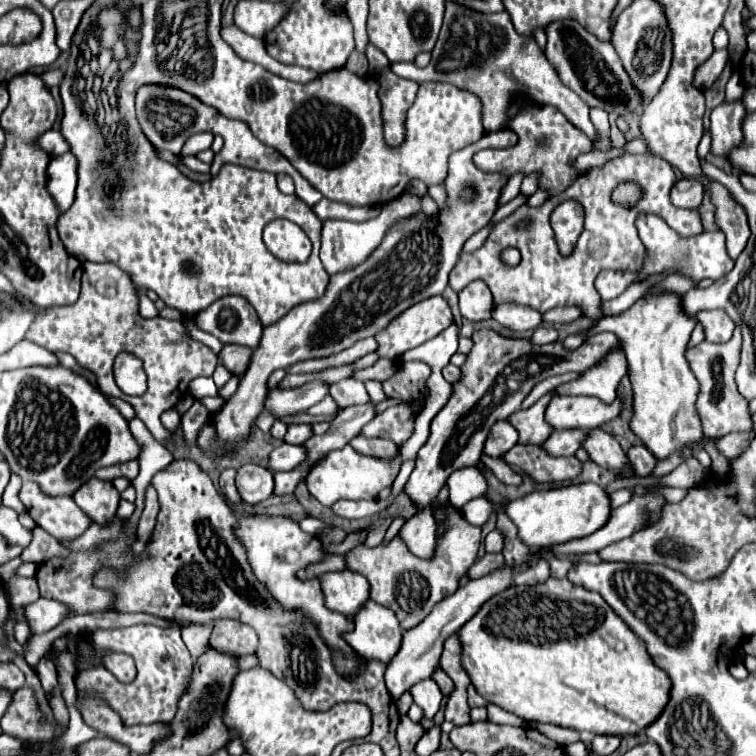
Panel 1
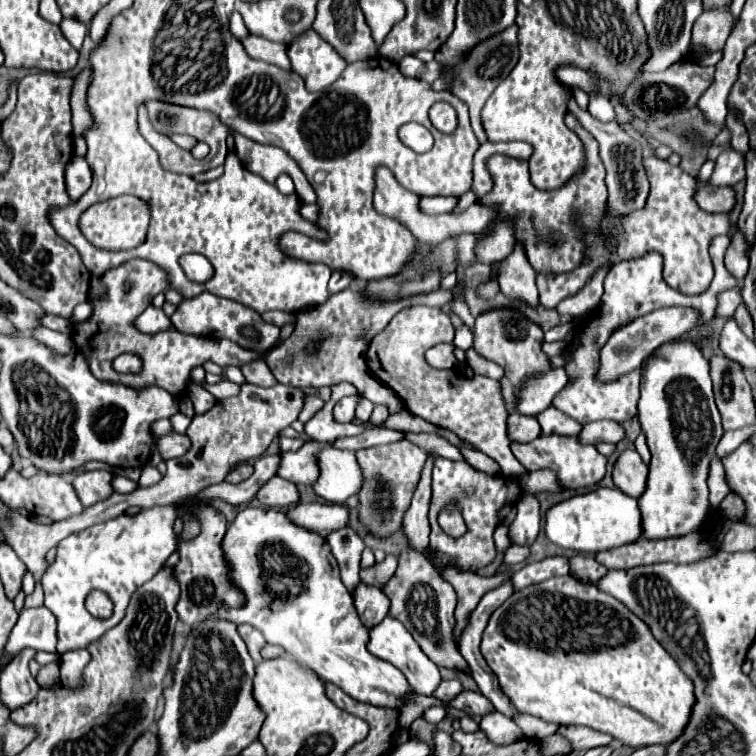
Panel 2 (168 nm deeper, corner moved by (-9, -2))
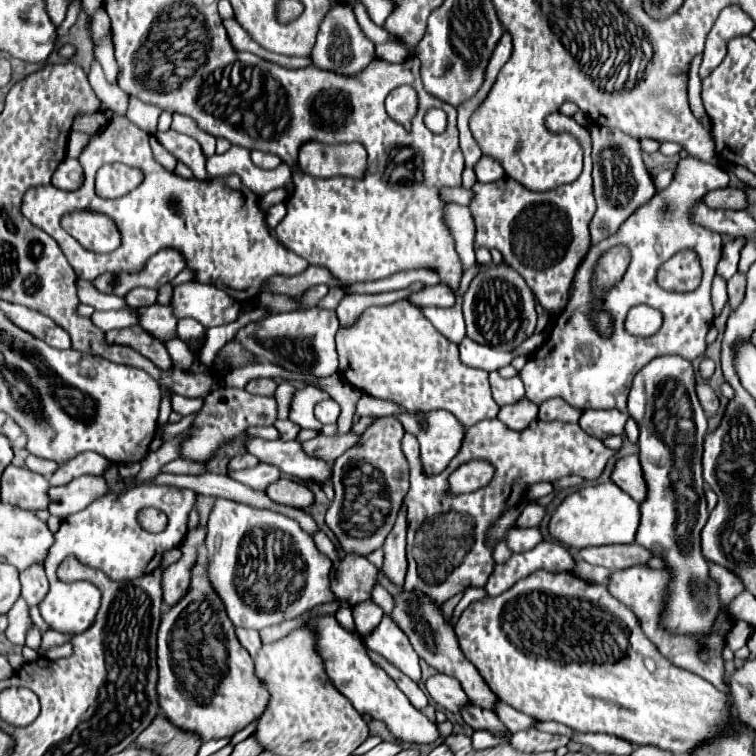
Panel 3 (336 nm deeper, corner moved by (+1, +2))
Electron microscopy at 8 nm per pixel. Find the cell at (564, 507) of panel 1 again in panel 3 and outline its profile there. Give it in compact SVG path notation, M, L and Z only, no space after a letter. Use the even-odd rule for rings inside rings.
M612 481L602 485L586 485L576 493L568 495L552 513L548 531L552 539L562 545L582 549L592 545L614 545L614 543L632 543L640 521L638 503L626 495Z

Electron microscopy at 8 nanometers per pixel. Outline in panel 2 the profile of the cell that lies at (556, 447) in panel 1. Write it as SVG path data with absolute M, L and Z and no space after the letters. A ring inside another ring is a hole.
M594 421L590 425L584 425L584 429L580 431L580 441L584 443L618 443L622 441L626 435L624 427L616 421Z

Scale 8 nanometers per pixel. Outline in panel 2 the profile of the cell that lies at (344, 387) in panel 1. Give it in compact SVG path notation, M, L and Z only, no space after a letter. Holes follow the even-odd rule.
M352 395L352 397L344 397L340 399L336 405L334 405L334 419L338 423L348 423L354 419L354 407L358 403L358 395Z

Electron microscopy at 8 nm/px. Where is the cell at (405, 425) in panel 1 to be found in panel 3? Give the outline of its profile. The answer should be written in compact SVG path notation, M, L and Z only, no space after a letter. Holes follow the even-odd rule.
M344 433L344 435L334 435L334 437L326 437L326 435L316 435L314 439L310 441L304 441L302 443L302 449L310 455L316 455L316 457L322 457L326 461L336 461L346 449L354 447L358 443L358 433Z

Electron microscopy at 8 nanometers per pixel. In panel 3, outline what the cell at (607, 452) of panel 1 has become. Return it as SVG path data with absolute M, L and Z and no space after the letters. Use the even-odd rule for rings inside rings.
M626 455L622 459L616 459L614 471L612 471L612 481L628 493L636 503L642 503L646 497L646 483L642 477L640 461L636 455Z

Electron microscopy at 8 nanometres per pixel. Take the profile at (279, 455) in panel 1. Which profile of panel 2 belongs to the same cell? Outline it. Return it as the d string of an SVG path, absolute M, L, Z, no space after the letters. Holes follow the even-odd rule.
M266 455L256 459L254 463L254 473L246 481L232 485L228 481L222 481L218 485L210 485L196 493L194 497L184 499L182 503L172 503L172 505L156 505L150 509L142 509L136 515L118 515L116 519L110 519L100 525L92 525L84 531L68 535L64 541L58 545L58 553L54 563L48 567L44 575L44 595L46 601L44 605L54 613L56 623L58 623L58 653L66 653L70 649L80 649L86 647L88 643L96 641L102 637L104 631L112 629L120 617L124 617L124 601L130 599L136 587L144 585L148 579L152 579L166 563L166 559L178 551L180 541L190 541L200 533L200 523L194 517L192 505L200 503L210 503L212 499L222 499L234 507L248 505L256 499L256 493L260 487L276 475L276 465L280 463L278 455ZM176 519L184 521L184 529L180 535L174 533L172 525ZM94 589L104 591L112 603L114 611L108 619L98 619L92 617L86 607L86 595Z

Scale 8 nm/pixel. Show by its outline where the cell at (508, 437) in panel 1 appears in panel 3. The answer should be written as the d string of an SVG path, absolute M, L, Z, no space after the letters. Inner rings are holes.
M522 399L514 405L506 405L506 407L500 407L500 413L498 413L498 419L508 425L510 429L514 431L520 431L520 429L526 429L538 415L538 405L534 405L532 401L528 399Z

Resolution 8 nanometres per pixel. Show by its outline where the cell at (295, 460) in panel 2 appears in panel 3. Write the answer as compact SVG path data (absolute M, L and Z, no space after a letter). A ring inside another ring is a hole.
M258 463L256 467L252 469L242 469L242 471L232 471L228 473L228 477L244 483L244 485L250 485L254 489L266 489L266 485L274 483L276 479L280 479L280 469L276 465L270 465L270 463Z

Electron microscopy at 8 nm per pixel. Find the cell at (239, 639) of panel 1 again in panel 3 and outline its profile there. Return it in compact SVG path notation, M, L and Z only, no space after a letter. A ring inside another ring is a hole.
M238 627L238 629L236 629L236 637L238 637L240 645L242 645L252 657L256 657L256 653L258 653L258 649L260 649L260 645L262 645L262 643L260 643L260 635L258 635L258 631Z

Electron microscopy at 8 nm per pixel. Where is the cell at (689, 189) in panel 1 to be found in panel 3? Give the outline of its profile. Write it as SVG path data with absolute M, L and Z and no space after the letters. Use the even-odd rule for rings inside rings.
M714 189L702 197L702 203L706 203L712 209L744 209L746 207L746 195L742 189Z

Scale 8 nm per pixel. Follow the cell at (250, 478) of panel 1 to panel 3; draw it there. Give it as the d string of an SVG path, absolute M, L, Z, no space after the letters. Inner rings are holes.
M286 477L268 485L266 495L276 503L298 507L298 509L306 509L308 505L314 503L314 495L306 485L292 481L292 479L286 479Z

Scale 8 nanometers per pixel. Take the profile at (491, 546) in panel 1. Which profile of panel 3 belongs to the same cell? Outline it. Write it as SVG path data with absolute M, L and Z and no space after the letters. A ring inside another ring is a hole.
M530 503L530 505L520 513L520 517L518 517L518 527L536 527L536 525L542 521L542 517L544 517L544 507Z

